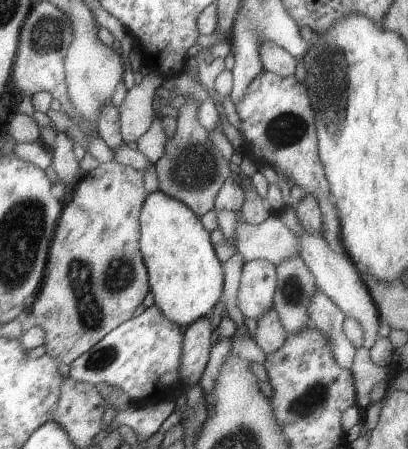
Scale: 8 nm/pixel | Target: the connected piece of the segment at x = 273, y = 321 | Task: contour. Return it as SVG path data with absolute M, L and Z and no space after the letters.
M274 307L269 308L267 314L257 320L254 340L266 355L279 350L283 346L286 336L287 332L285 332Z

